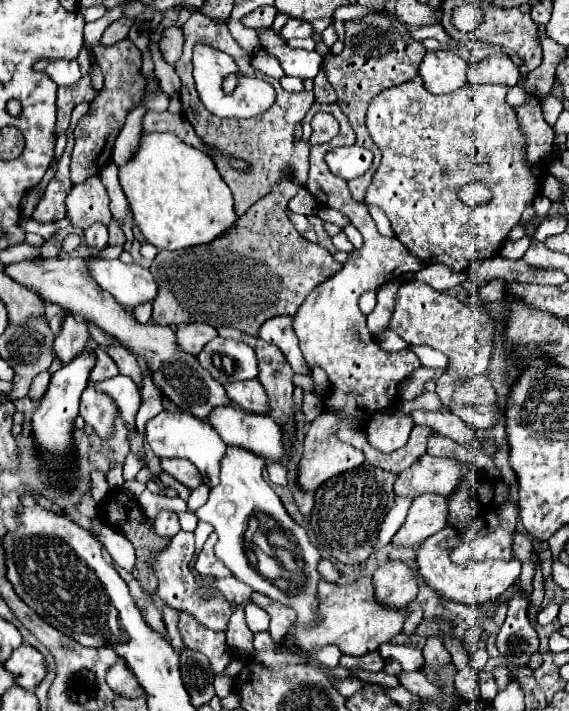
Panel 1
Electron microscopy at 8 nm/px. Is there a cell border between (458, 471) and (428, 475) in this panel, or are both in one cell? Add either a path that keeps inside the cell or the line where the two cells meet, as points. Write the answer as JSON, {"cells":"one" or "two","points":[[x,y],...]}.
{"cells":"one","points":[[428,478]]}

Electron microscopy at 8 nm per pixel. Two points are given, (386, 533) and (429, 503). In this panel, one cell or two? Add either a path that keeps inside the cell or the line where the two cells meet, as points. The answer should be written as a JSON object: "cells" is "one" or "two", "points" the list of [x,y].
{"cells":"two","points":[[391,542],[392,538],[396,535],[396,532],[398,532],[399,527],[404,523],[409,507],[412,505],[412,502],[415,500],[415,497]]}

